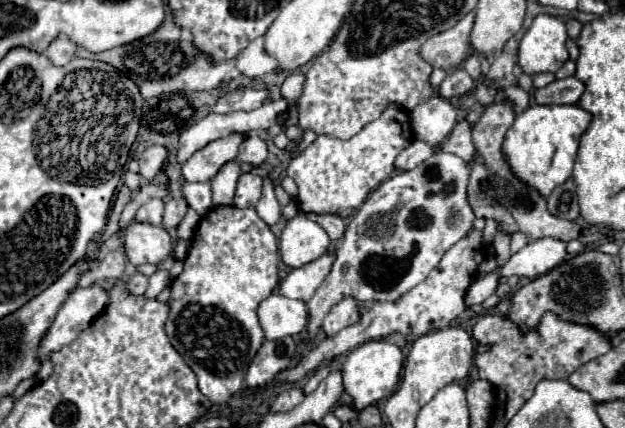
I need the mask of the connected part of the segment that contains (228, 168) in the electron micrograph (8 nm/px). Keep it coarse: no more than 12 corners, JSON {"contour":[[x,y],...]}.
{"contour":[[237,161],[225,163],[209,181],[213,205],[233,205],[241,169]]}

